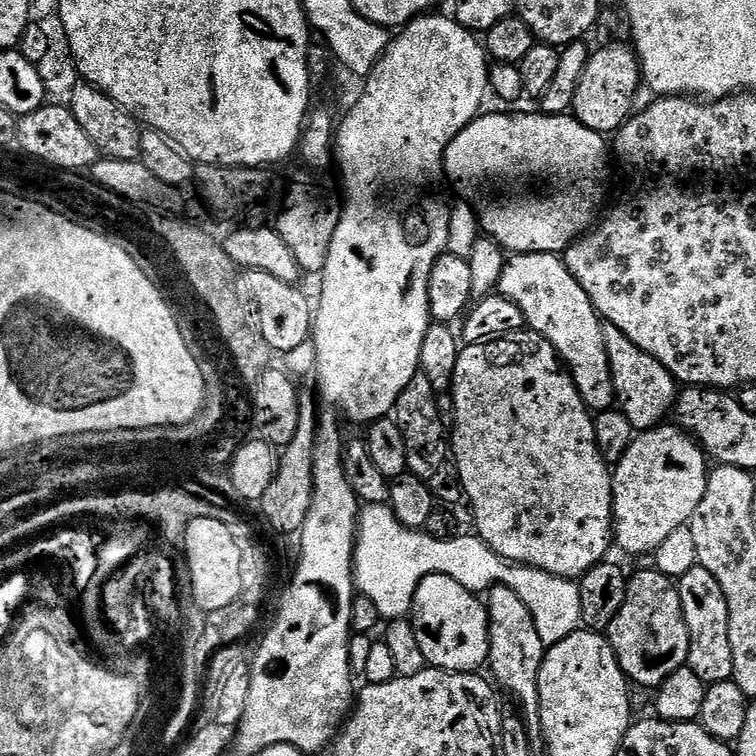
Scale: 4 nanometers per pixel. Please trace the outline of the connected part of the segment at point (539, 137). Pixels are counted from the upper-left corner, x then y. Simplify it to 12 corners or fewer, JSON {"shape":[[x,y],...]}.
{"shape":[[481,114],[449,181],[509,180],[479,213],[505,253],[597,223],[610,144],[572,114]]}

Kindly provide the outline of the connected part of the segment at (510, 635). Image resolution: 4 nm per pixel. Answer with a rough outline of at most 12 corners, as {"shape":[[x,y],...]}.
{"shape":[[514,590],[486,593],[491,679],[539,737],[546,645]]}

